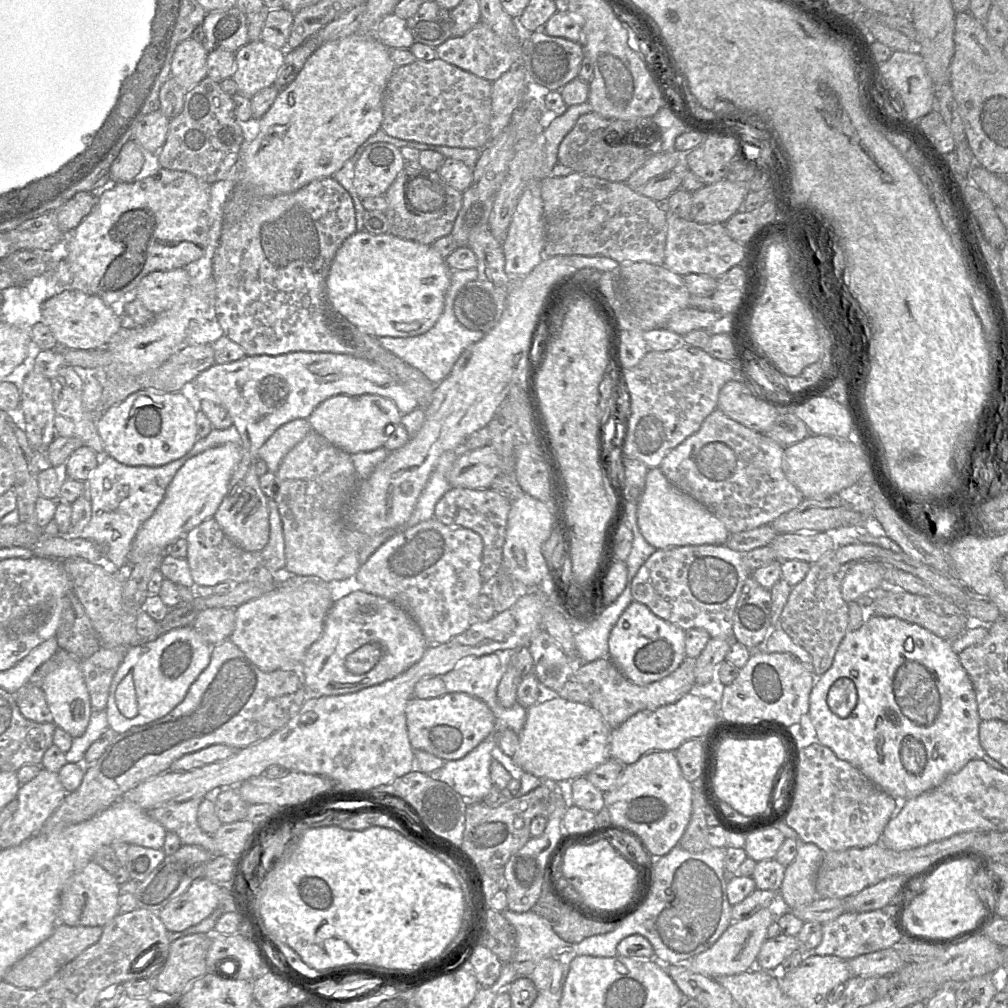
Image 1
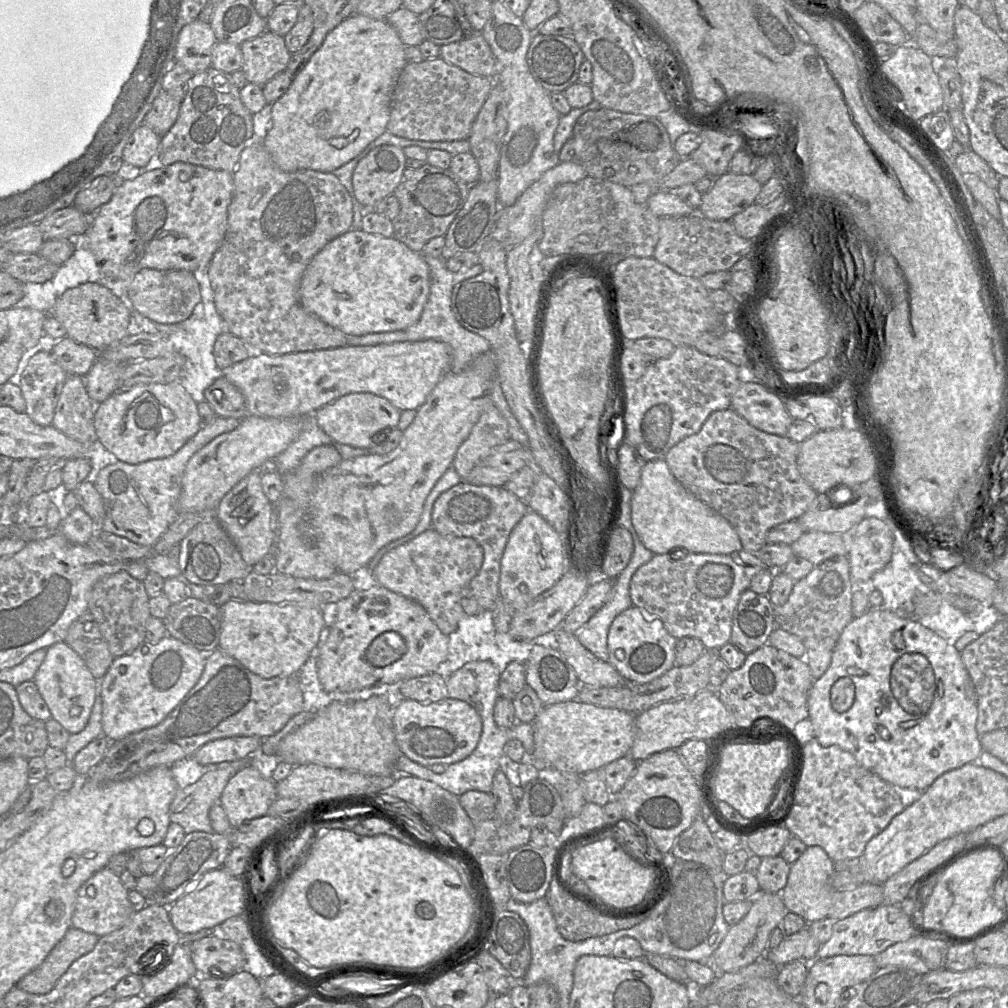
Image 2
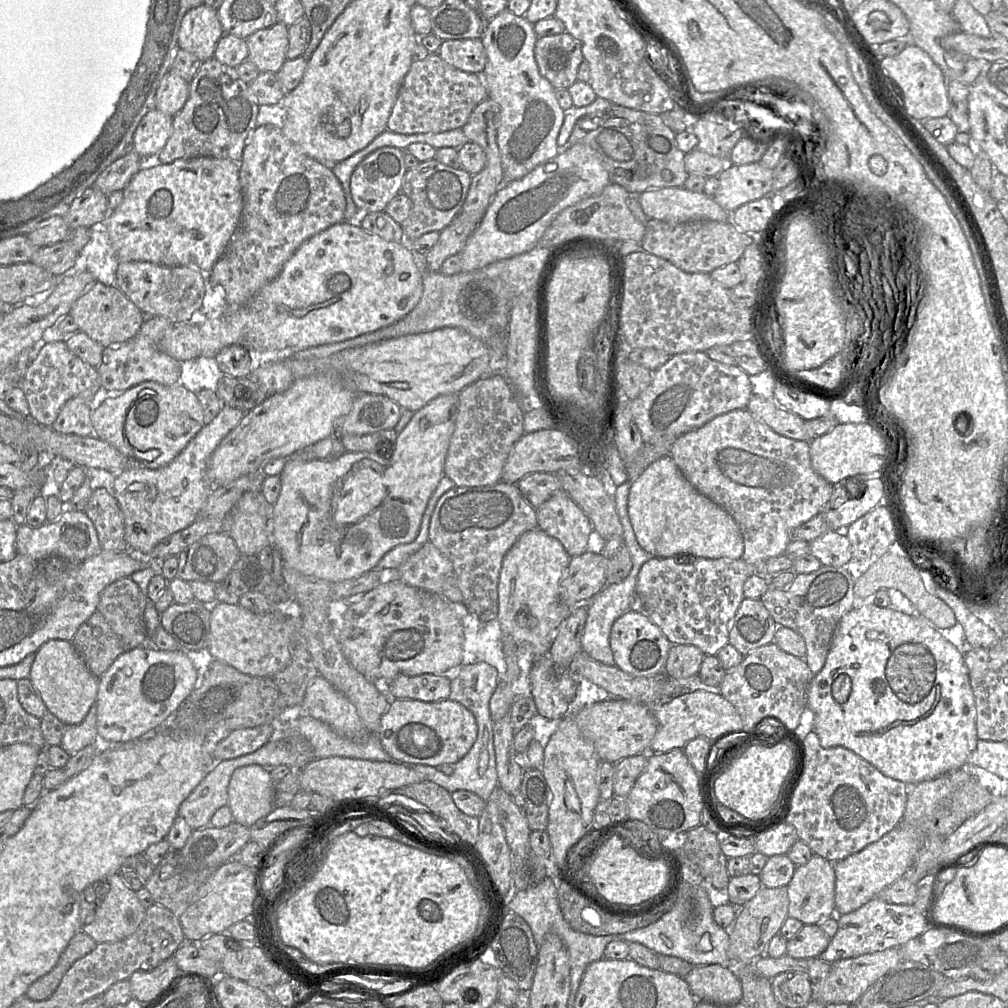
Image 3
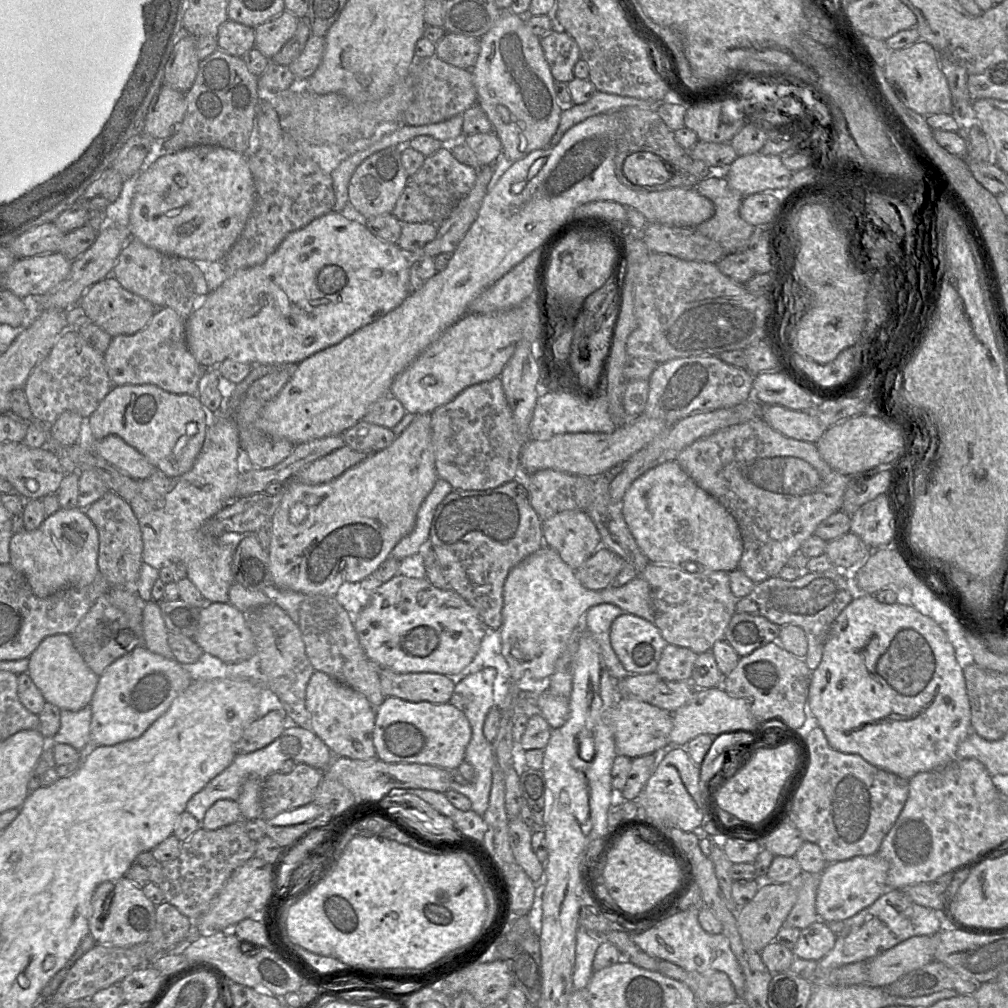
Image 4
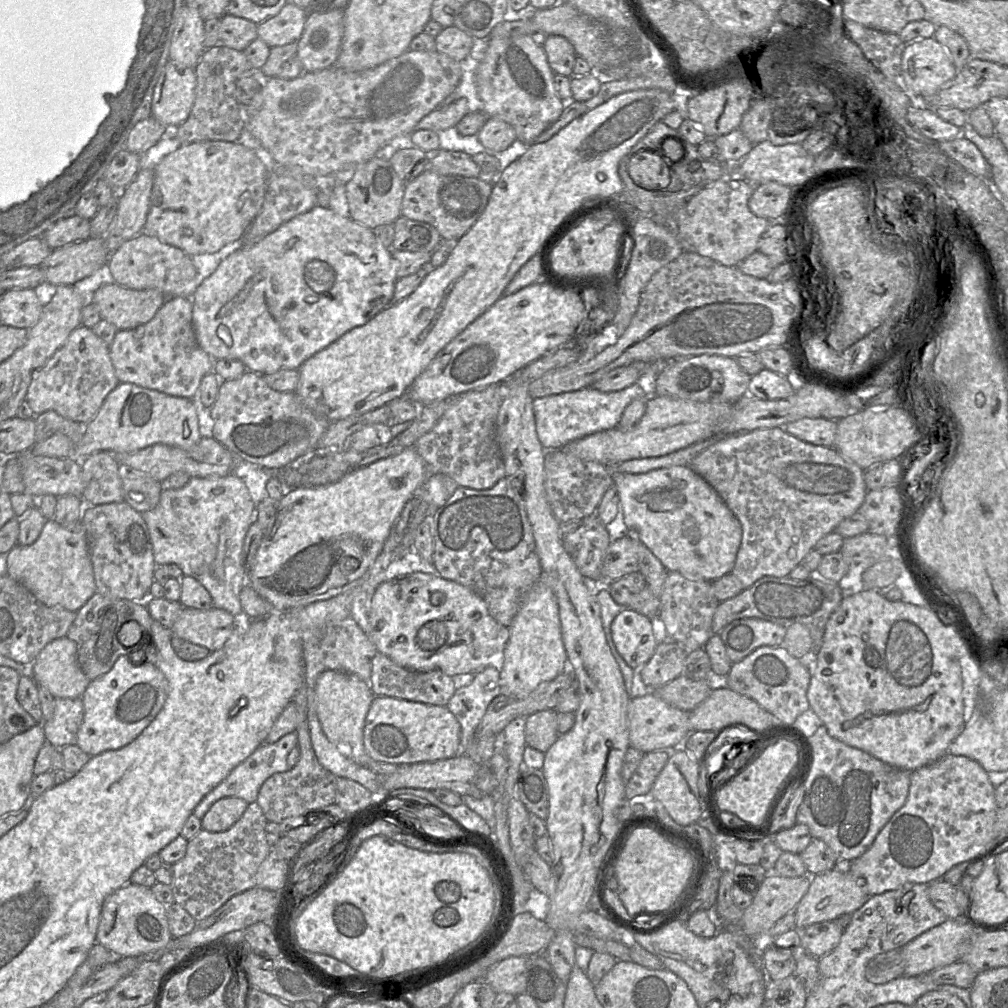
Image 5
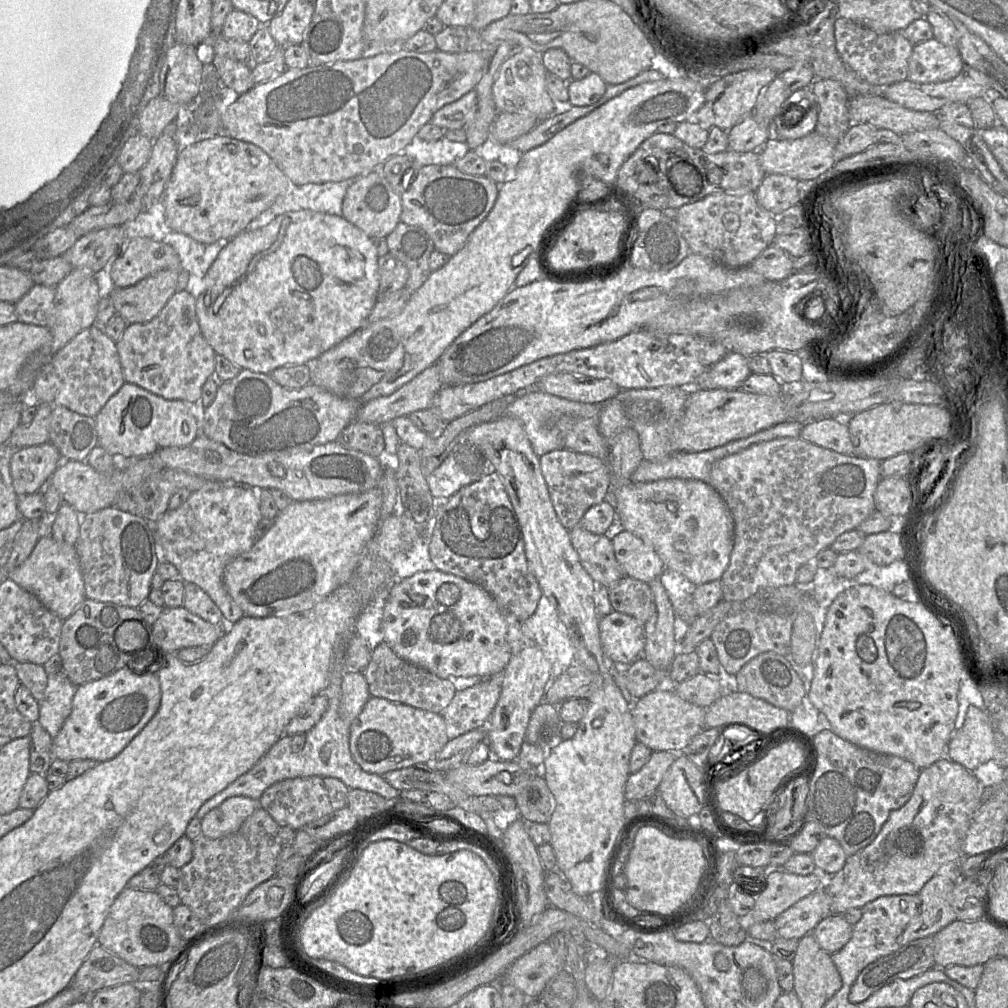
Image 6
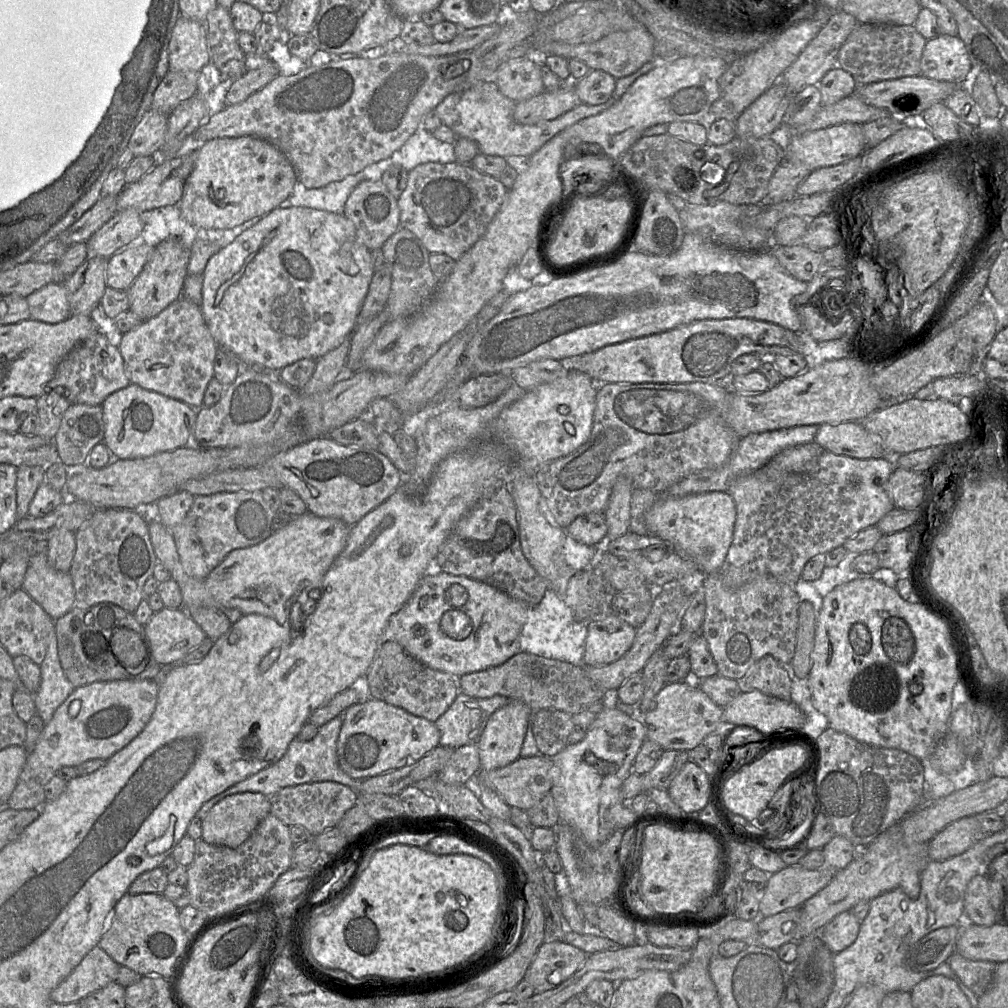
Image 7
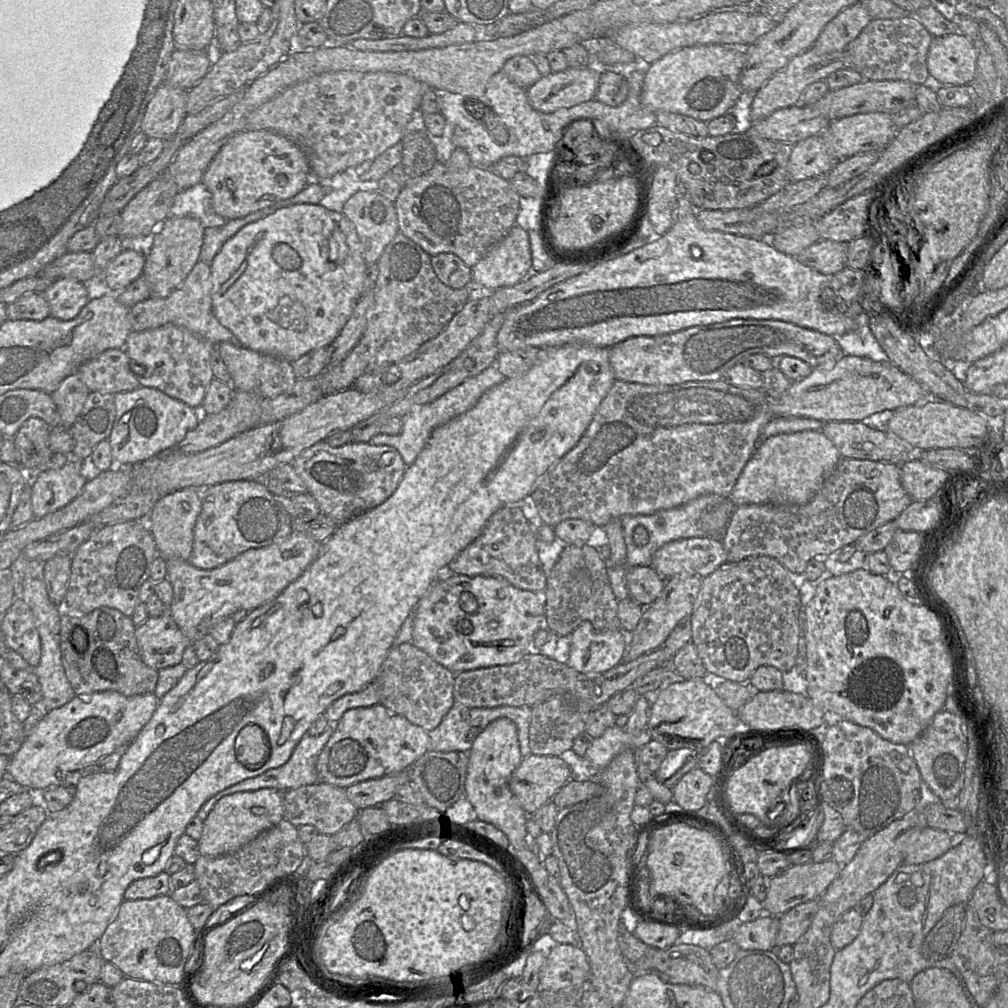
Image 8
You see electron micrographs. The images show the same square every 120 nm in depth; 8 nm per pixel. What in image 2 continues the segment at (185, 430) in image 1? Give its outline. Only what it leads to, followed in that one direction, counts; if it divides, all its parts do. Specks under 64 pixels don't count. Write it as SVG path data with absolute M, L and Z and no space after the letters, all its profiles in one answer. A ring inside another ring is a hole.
M179 382L120 390L95 412L98 442L118 461L141 464L176 454L201 429L198 404Z

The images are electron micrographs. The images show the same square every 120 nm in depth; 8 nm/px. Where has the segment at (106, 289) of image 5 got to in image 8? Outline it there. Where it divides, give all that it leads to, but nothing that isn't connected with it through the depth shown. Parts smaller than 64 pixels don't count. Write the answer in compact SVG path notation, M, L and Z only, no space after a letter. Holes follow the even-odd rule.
M167 218L154 230L154 242L145 259L143 276L147 280L151 297L165 298L178 288L199 261L205 227L195 218Z

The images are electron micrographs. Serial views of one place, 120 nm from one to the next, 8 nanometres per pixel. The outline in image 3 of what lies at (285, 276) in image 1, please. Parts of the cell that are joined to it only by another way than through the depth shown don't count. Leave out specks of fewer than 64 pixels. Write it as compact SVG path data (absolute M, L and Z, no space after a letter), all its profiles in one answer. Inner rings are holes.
M267 124L254 129L246 144L241 162L239 163L239 179L243 194L243 210L239 226L231 238L222 256L217 260L211 270L211 281L220 285L225 290L226 301L229 307L239 307L248 302L261 288L274 280L281 272L285 263L297 251L297 249L314 235L326 230L330 226L345 220L346 198L341 182L335 176L332 169L309 157L299 147L287 139L281 129Z

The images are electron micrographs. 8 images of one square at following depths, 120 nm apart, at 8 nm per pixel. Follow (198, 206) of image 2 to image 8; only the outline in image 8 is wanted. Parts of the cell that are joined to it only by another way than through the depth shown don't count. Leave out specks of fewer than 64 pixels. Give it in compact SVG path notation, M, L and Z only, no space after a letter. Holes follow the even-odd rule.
M245 130L221 147L201 182L212 193L215 212L230 221L295 196L310 180L307 157L295 143L273 131Z

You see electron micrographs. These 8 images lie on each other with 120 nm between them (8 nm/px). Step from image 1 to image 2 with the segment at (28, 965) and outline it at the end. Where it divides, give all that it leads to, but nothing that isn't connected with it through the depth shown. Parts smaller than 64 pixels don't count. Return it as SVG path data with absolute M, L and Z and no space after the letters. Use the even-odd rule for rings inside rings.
M71 927L41 965L22 977L15 986L31 994L49 993L75 960L94 949L99 938Z

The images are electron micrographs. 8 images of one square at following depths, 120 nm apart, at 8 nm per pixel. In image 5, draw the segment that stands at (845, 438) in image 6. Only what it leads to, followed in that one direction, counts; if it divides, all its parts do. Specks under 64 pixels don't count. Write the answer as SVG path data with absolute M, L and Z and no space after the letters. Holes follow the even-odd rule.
M802 418L788 423L784 429L790 435L812 445L834 447L837 421L825 418Z

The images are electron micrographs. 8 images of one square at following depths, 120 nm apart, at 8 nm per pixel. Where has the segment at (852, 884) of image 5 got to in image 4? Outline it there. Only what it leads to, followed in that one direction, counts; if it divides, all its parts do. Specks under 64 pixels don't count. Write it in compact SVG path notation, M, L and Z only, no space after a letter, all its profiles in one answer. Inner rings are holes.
M877 853L828 863L820 874L816 892L815 908L819 919L844 921L870 906L890 889L886 884L888 869L887 861Z

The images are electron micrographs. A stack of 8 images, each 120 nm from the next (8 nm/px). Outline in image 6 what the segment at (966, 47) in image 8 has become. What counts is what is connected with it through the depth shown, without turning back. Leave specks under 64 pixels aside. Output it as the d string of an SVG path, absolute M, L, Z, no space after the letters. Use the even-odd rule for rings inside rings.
M931 38L914 44L908 60L907 79L916 83L944 82L956 77L963 66L958 48Z

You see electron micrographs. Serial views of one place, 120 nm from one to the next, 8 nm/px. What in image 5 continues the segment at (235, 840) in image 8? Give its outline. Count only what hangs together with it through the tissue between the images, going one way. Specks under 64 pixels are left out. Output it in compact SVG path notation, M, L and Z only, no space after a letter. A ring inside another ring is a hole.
M225 797L217 800L201 819L202 829L209 832L222 832L234 825L243 815L248 803L238 797Z

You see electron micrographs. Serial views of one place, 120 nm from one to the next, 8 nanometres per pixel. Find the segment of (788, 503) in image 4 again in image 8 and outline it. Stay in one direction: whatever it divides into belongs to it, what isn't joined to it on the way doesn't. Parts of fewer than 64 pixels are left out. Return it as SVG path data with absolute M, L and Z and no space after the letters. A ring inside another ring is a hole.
M841 457L817 495L803 506L750 504L735 507L721 538L727 563L751 556L769 556L778 560L793 577L801 577L807 562L814 556L827 556L845 545L853 544L862 535L895 520L912 502L901 483L900 465Z

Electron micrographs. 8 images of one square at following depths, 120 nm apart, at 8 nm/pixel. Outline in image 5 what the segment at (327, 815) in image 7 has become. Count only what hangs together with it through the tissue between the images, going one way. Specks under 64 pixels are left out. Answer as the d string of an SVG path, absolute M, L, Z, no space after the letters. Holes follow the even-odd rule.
M306 710L306 719L304 719L297 727L296 729L296 733L297 733L297 736L298 736L298 747L299 747L299 750L300 750L300 758L299 758L299 761L297 762L297 764L289 769L288 771L286 772L281 772L281 773L275 773L273 774L271 777L269 777L264 783L263 785L261 786L260 790L259 790L259 793L258 793L258 797L257 797L257 800L256 802L259 804L259 806L261 807L262 811L263 811L263 814L264 816L267 818L268 821L271 821L271 822L277 822L277 823L280 823L282 822L283 820L285 819L291 819L291 818L295 818L295 817L300 817L300 816L303 816L303 815L306 815L308 814L309 812L312 812L312 811L315 811L315 810L318 810L320 808L323 808L325 806L328 806L328 805L331 805L333 803L335 803L335 797L336 797L336 790L337 790L337 776L335 776L334 774L332 774L330 771L328 771L327 769L325 769L318 761L315 753L314 753L314 750L312 748L312 745L311 745L311 740L310 740L310 732L309 732L309 728L308 728L308 721L307 721L307 710Z

